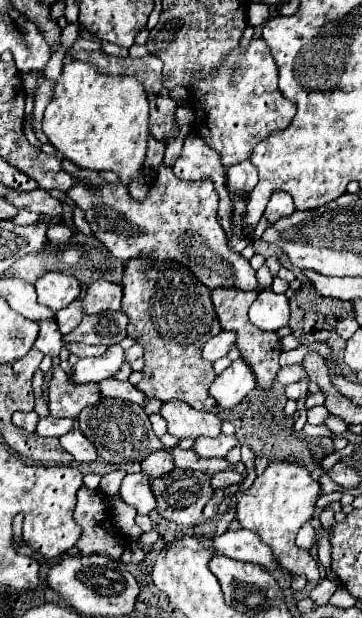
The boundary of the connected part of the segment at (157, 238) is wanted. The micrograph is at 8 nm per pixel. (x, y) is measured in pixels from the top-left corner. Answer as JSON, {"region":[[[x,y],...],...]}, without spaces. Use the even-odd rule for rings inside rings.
{"region":[[[63,159],[63,169],[81,179],[71,191],[67,191],[67,195],[77,203],[77,207],[83,209],[95,237],[105,245],[111,257],[123,263],[141,257],[147,261],[147,265],[157,261],[177,261],[191,269],[209,289],[235,287],[241,291],[263,291],[249,261],[229,247],[227,235],[217,223],[219,195],[211,179],[177,179],[173,169],[161,161],[157,177],[149,185],[145,199],[137,201],[129,195],[121,181],[107,183],[101,179],[99,171],[81,169],[67,159]],[[83,181],[95,183],[97,189],[89,189]]]}

